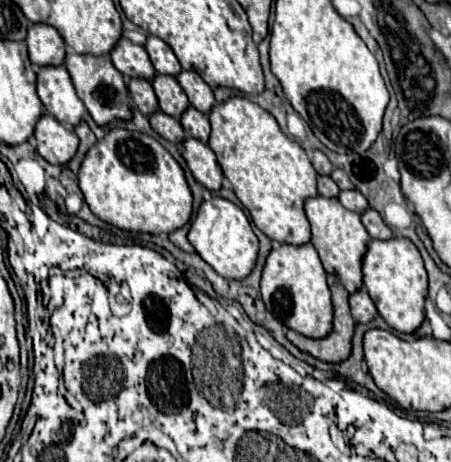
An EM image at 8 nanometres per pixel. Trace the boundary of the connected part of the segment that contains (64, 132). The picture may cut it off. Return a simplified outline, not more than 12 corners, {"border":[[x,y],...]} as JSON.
{"border":[[50,114],[34,136],[50,164],[74,158],[80,138]]}

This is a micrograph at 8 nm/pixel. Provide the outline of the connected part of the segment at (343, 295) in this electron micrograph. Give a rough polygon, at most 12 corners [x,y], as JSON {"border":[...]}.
{"border":[[328,276],[334,302],[330,336],[312,340],[290,328],[284,334],[316,360],[344,362],[356,322],[350,294]]}

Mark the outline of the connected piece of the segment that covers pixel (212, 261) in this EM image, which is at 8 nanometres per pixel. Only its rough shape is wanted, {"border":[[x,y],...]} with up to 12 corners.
{"border":[[206,200],[188,240],[220,276],[246,278],[260,246],[240,206]]}

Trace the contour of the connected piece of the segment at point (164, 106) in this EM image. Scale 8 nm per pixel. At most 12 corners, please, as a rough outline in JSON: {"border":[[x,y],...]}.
{"border":[[176,78],[152,80],[160,110],[180,118],[190,106]]}

